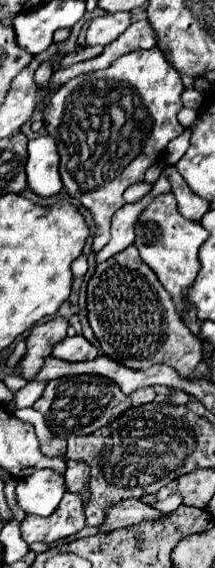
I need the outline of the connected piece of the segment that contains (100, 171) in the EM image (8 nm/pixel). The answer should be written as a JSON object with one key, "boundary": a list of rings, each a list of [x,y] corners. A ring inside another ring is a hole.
{"boundary":[[[155,46],[149,50],[129,52],[129,56],[117,58],[109,68],[81,74],[67,84],[63,84],[45,106],[45,124],[47,132],[57,140],[61,154],[59,174],[63,186],[71,198],[75,198],[83,208],[87,208],[99,232],[93,236],[92,250],[97,253],[109,242],[109,224],[113,214],[125,204],[123,192],[127,186],[141,182],[147,168],[161,162],[167,150],[167,144],[183,132],[183,126],[177,120],[179,110],[183,108],[181,94],[185,86],[179,72],[165,60],[165,54]]]}

